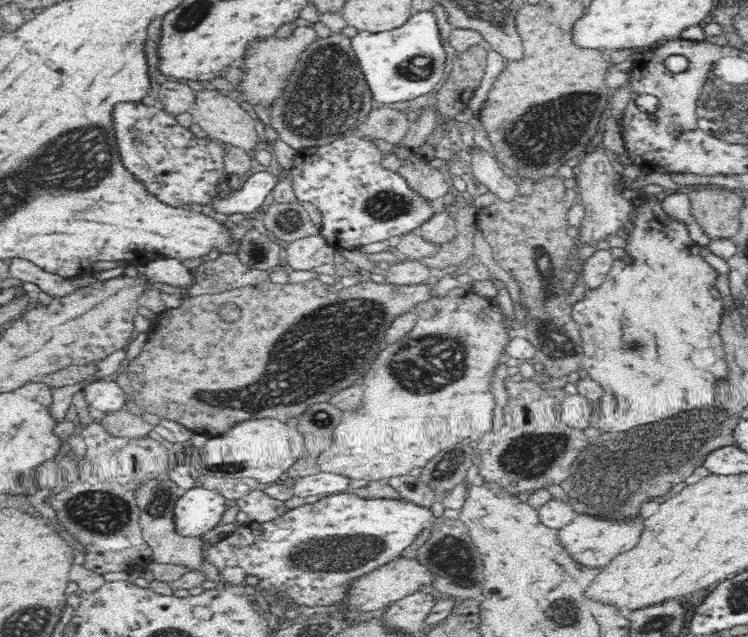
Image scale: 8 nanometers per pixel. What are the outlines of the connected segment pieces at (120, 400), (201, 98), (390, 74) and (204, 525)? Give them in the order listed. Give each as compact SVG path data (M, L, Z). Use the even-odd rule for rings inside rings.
M95 380L88 383L81 392L89 407L103 412L125 408L125 393L118 387L117 382Z
M199 87L196 94L196 100L191 109L188 110L192 114L192 122L198 124L208 136L214 136L216 140L228 142L236 148L244 149L247 153L255 152L261 147L261 138L263 133L264 118L257 115L256 119L248 116L248 112L244 111L238 101L230 100L218 91L205 90Z
M431 9L414 11L398 28L375 33L359 31L351 39L377 105L416 100L442 83L446 52L440 34L436 12Z
M192 487L181 491L174 505L174 522L180 533L198 536L216 526L226 509L226 498L220 490Z

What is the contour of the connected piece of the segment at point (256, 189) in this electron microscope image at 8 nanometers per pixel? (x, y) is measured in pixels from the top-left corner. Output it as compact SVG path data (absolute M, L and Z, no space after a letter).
M266 171L252 173L243 181L239 190L235 189L224 198L214 199L208 209L224 216L256 212L264 204L268 192L271 192L275 184L276 176Z

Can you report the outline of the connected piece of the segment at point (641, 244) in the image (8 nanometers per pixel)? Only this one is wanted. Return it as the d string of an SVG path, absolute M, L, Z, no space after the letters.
M650 199L635 211L634 227L626 234L625 248L632 256L632 263L615 259L604 282L596 288L587 288L586 296L574 304L571 313L583 341L581 367L604 389L596 423L601 434L596 440L660 422L676 416L676 412L687 414L705 407L717 407L731 399L729 368L718 331L722 301L714 283L719 273L700 257L700 245L690 240L683 226L669 220L662 212L659 199Z

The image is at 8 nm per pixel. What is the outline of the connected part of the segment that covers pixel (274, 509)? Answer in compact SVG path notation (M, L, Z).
M261 487L236 500L236 505L240 508L240 512L246 512L249 515L251 522L260 524L276 520L276 518L288 511L284 502L264 496Z

